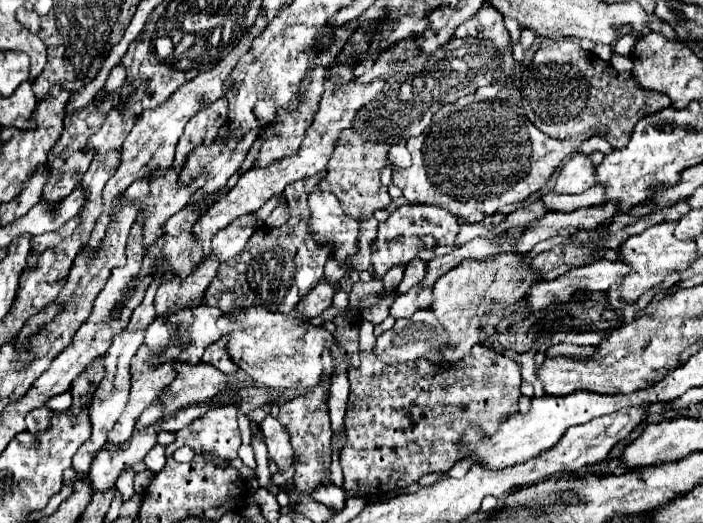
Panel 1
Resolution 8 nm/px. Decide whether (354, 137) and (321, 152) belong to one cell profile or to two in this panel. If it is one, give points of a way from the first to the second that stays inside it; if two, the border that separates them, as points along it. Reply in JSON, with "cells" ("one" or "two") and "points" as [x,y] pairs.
{"cells":"two","points":[[283,193],[285,188],[294,181],[316,176],[321,170],[324,170],[333,155],[335,144],[341,137],[343,130],[353,127]]}

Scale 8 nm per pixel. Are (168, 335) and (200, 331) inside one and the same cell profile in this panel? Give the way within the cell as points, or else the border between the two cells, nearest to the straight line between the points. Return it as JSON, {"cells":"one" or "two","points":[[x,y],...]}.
{"cells":"two","points":[[165,355],[169,346],[177,345],[179,348],[185,349],[191,345],[190,327],[186,324],[172,326],[167,322],[169,316],[175,315]]}

